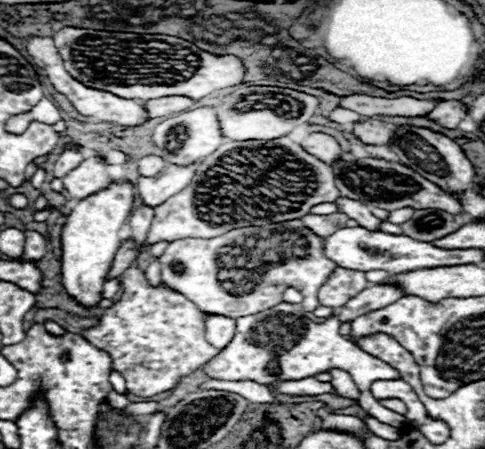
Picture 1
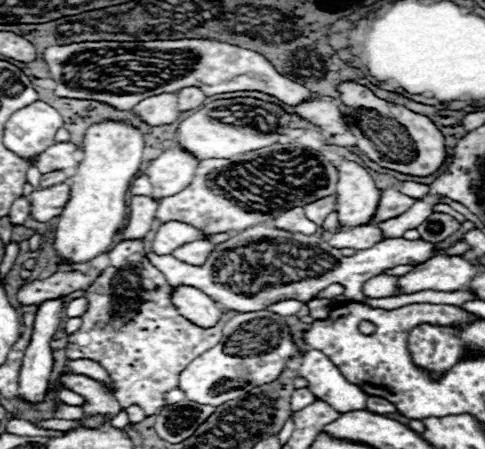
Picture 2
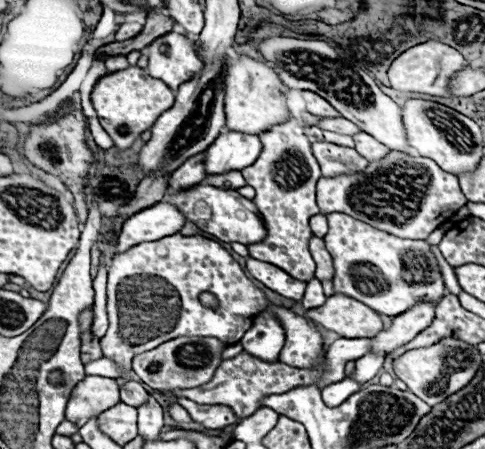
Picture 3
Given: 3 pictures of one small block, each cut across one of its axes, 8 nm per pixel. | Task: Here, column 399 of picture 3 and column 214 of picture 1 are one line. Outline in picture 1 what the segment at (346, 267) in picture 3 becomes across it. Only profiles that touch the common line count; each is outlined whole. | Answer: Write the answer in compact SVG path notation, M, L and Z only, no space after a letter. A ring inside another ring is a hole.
M288 220L260 228L236 228L216 238L174 240L168 244L168 248L158 260L162 284L192 300L204 314L220 314L230 318L256 314L280 304L284 290L290 286L302 292L304 310L314 312L318 308L318 288L320 284L324 284L326 276L336 268L336 264L322 254L322 238L310 232L302 224L302 220ZM244 256L246 260L254 256L250 258L252 264L246 264L246 270L252 276L252 288L242 294L232 294L222 286L218 274L222 270L244 268Z

